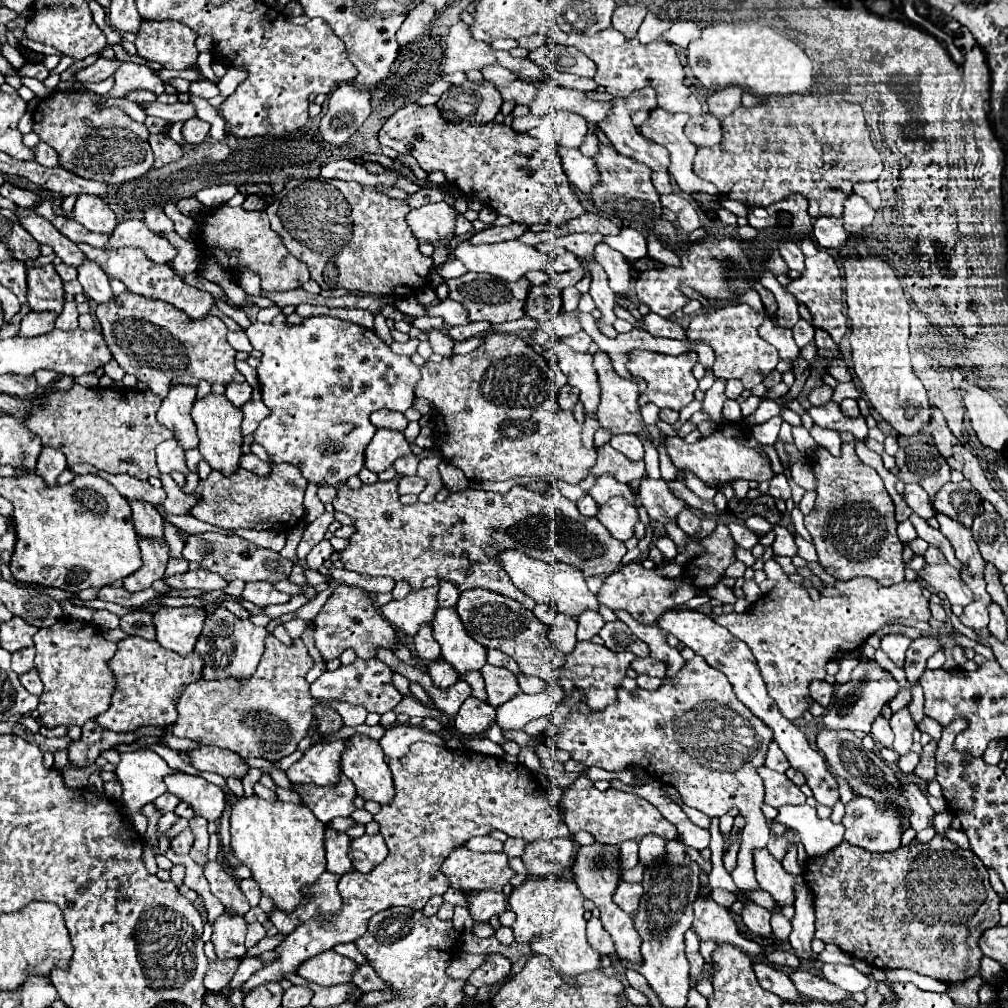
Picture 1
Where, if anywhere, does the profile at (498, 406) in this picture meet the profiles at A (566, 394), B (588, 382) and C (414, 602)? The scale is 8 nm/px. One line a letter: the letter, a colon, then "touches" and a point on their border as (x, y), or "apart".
A: touches (558, 402)
B: touches (562, 372)
C: apart

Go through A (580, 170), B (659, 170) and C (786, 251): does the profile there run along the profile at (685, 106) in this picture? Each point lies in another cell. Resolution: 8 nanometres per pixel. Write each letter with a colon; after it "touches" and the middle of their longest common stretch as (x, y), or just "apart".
A: apart
B: touches (638, 90)
C: apart

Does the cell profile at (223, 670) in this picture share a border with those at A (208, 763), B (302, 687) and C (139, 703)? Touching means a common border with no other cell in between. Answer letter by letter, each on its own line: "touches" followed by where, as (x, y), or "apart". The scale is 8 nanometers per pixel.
A: apart
B: touches (241, 680)
C: touches (201, 660)

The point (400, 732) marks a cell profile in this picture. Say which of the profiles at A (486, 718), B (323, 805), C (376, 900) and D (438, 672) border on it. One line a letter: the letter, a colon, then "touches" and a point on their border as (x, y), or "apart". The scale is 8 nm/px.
A: apart
B: apart
C: touches (416, 742)
D: apart

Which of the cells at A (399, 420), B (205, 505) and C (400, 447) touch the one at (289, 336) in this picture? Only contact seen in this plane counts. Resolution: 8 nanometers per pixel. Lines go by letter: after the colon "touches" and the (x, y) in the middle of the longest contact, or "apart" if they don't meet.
A: touches (381, 409)
B: touches (295, 466)
C: touches (366, 446)

